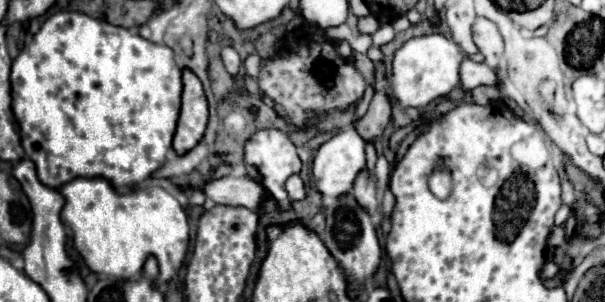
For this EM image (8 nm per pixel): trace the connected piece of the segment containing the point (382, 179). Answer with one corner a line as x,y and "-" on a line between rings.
383,155
378,156
373,172
377,187
385,187
388,185
391,170
392,168
387,159

